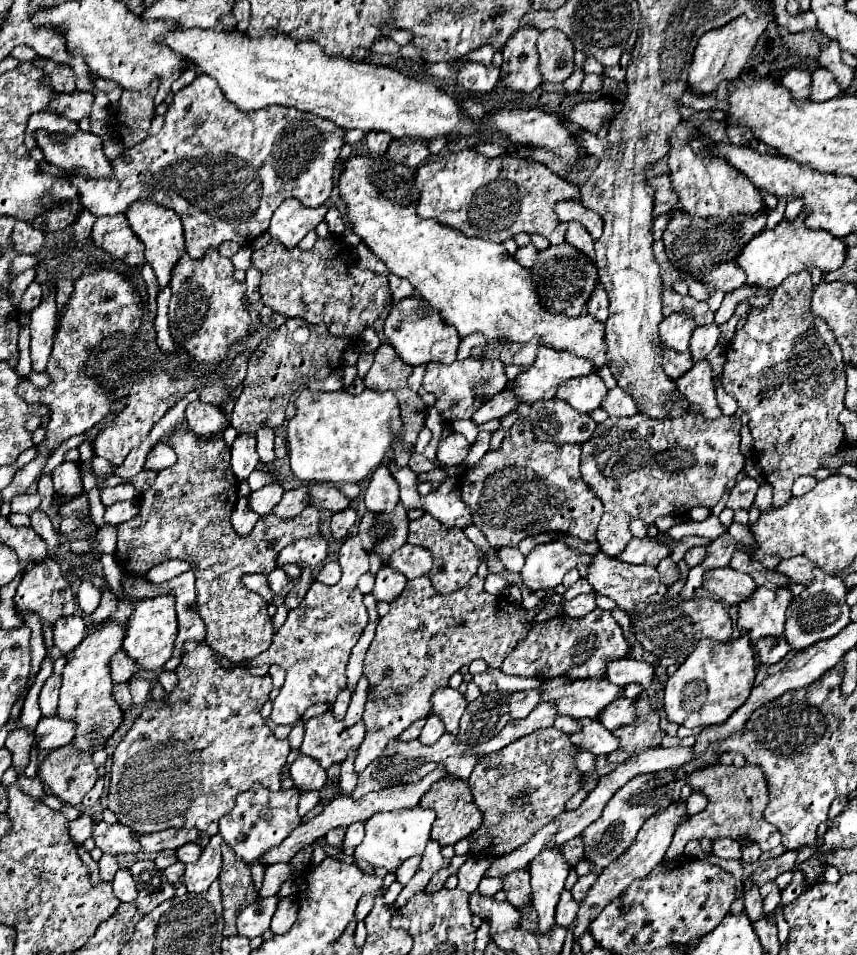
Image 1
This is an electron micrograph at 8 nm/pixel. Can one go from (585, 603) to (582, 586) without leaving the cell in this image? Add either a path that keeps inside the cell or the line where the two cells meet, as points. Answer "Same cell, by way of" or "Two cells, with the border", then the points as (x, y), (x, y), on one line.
Two cells, with the border (566, 602), (569, 602), (570, 600), (572, 600), (572, 598), (575, 598), (580, 594), (591, 594), (592, 592), (595, 592)

